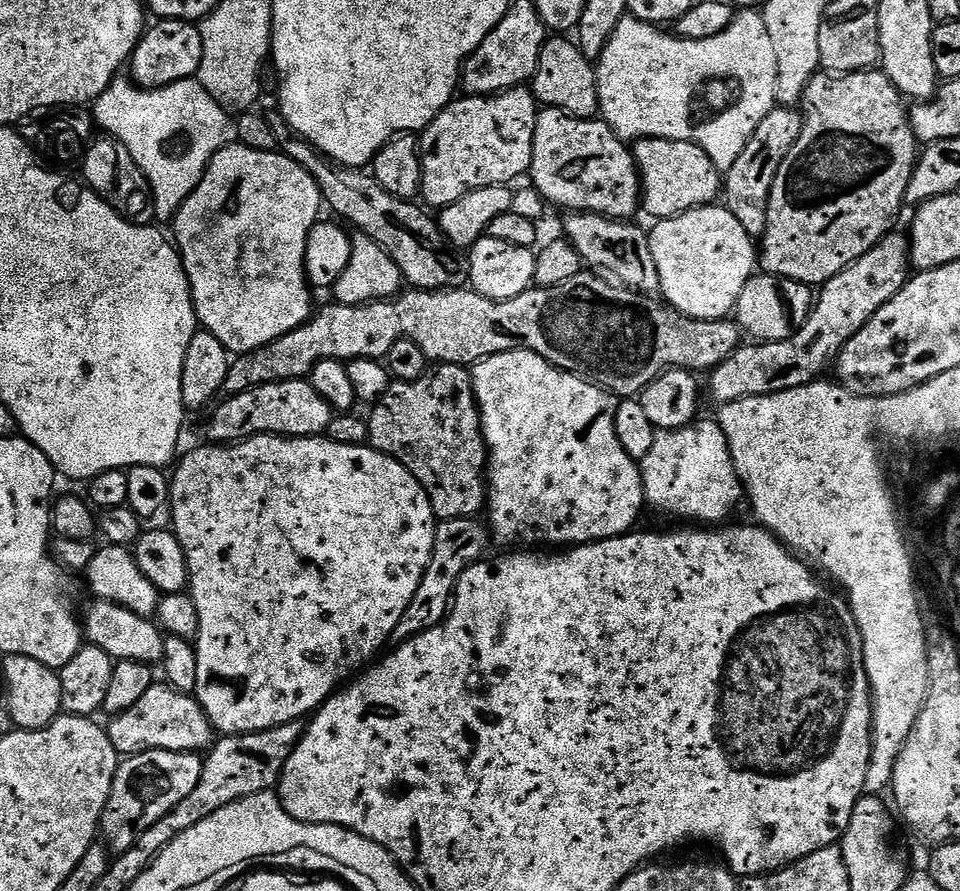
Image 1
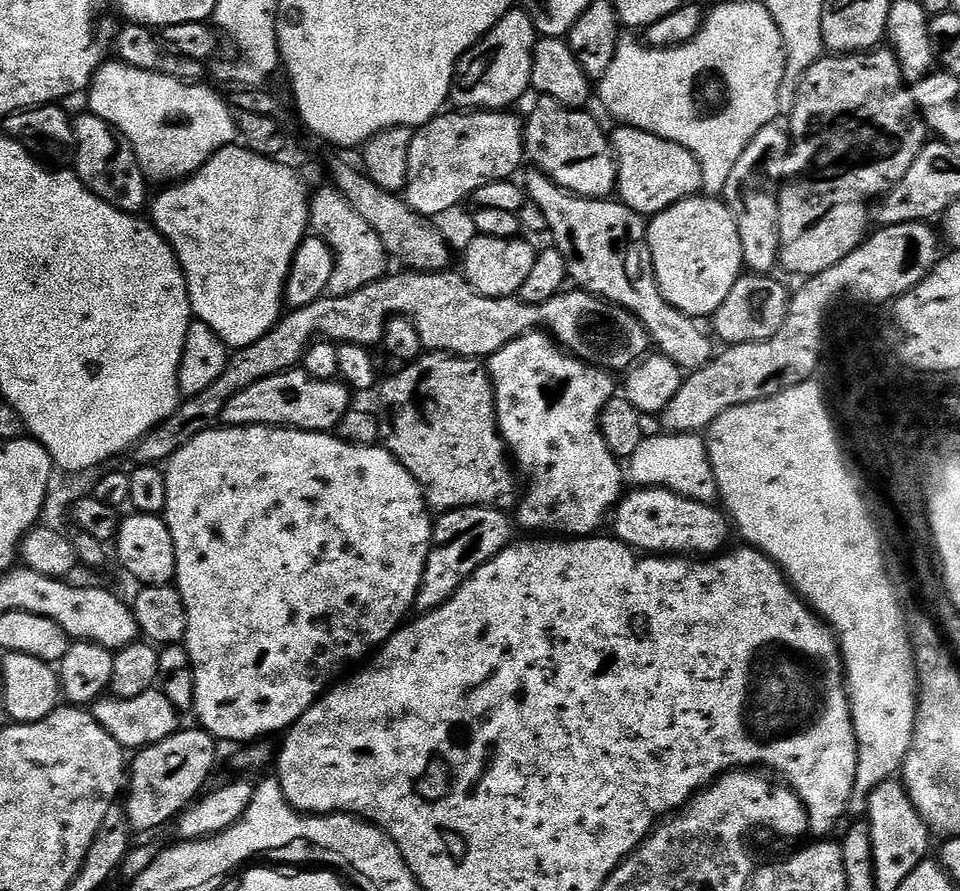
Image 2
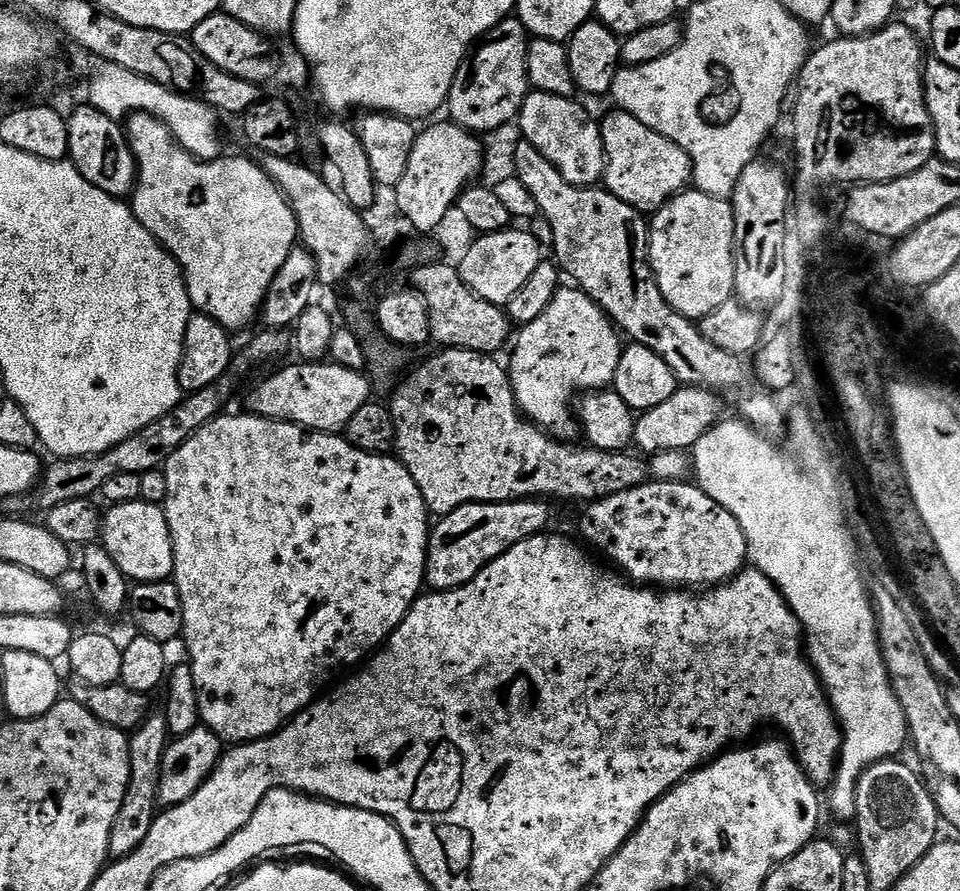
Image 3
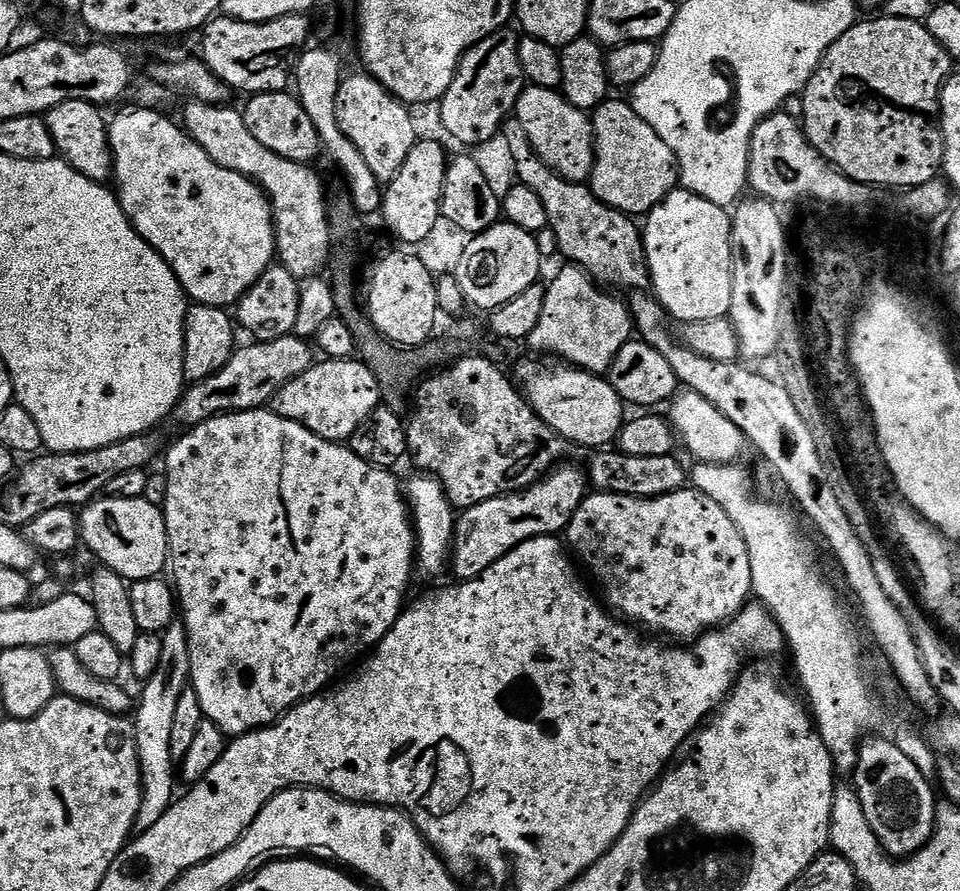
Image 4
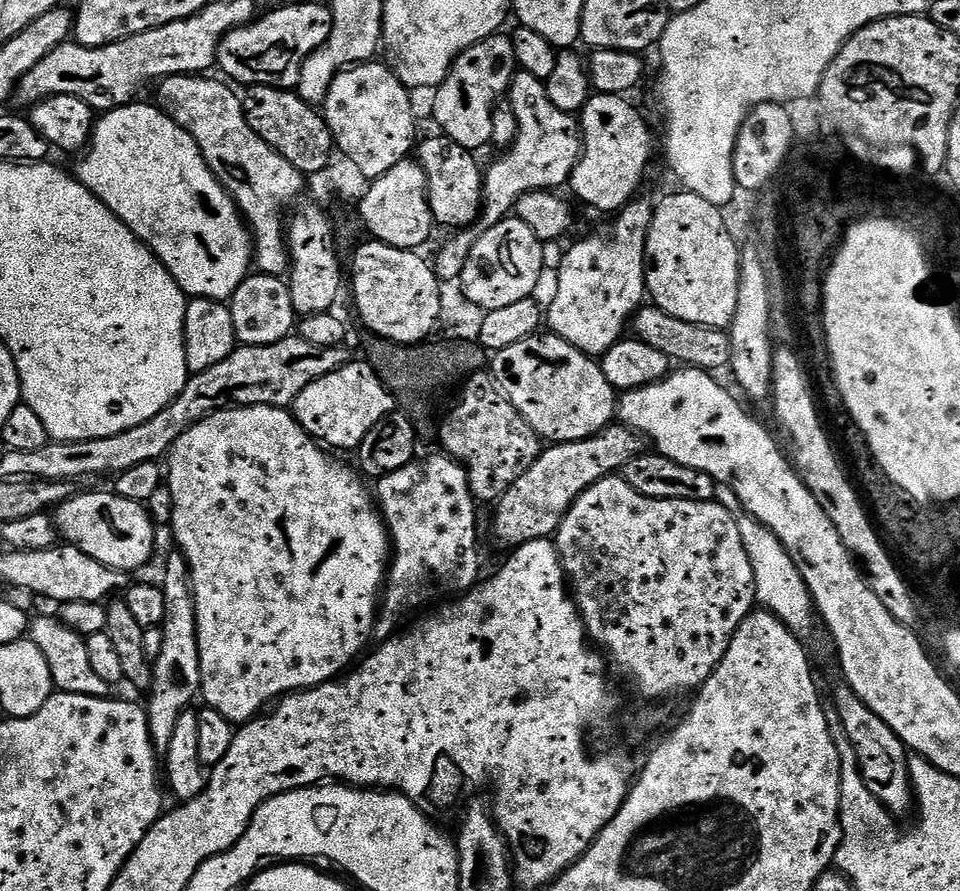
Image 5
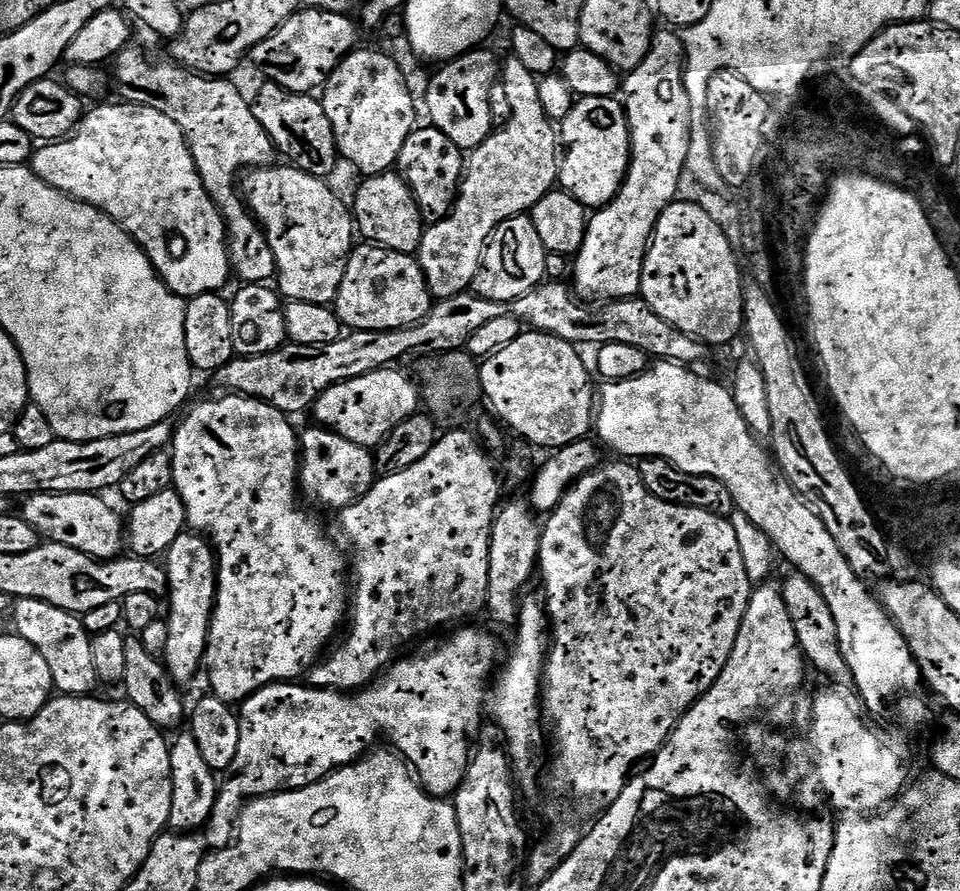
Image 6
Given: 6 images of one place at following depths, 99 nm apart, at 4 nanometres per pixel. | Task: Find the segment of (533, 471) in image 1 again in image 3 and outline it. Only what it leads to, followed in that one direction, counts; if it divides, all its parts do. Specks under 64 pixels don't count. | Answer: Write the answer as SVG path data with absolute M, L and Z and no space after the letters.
M561 286L550 306L519 332L510 363L516 405L527 419L557 440L575 441L578 420L571 400L577 399L576 392L604 390L615 381L622 351L621 333L612 319L575 286Z

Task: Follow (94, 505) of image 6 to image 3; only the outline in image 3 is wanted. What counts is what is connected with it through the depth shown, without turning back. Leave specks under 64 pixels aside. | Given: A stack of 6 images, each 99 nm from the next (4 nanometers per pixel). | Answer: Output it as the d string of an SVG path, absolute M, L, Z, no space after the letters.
M139 499L125 504L113 504L102 516L104 549L118 562L118 570L129 581L149 584L167 580L174 573L174 550L168 519L159 504L148 504Z

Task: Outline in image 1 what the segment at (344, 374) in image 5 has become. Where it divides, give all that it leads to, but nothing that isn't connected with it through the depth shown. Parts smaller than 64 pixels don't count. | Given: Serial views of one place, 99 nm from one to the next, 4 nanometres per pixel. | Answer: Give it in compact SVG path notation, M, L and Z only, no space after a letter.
M283 380L261 388L251 388L237 396L227 397L225 404L212 416L208 424L208 440L222 444L234 444L249 440L252 436L324 436L334 415L331 406L314 390L307 380Z

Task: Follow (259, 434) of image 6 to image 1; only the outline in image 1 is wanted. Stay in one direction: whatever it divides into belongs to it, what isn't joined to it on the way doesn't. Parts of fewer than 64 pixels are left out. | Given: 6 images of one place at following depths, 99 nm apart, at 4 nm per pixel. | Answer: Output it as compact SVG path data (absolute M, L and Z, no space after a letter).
M252 436L227 446L215 442L207 446L209 448L196 448L185 456L183 453L175 465L176 473L170 476L170 528L186 554L188 588L194 606L198 606L198 634L194 641L198 654L198 686L194 695L217 733L250 735L282 727L294 718L303 717L303 712L315 713L353 675L352 664L367 665L373 659L371 656L391 641L392 632L406 614L428 569L438 521L418 478L414 478L406 466L371 446L338 446L338 442L330 442L324 436Z

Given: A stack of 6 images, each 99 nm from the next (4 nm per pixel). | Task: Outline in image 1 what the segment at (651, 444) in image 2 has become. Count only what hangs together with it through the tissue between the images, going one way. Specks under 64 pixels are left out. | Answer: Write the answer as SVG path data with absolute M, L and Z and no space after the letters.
M697 419L687 428L666 431L659 429L646 458L639 461L640 477L643 480L645 503L658 510L680 516L698 518L702 524L720 524L728 517L738 502L743 501L743 484L734 470L733 459L730 458L729 444L721 430L719 421L715 419Z

